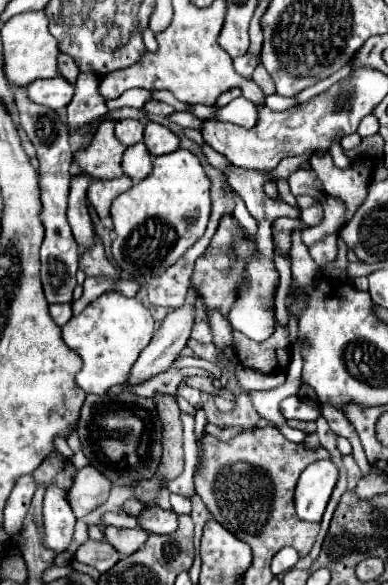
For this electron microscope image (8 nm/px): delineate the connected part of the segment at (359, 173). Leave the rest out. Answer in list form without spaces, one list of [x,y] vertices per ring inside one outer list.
[[[329,152],[313,154],[311,168],[317,172],[319,180],[323,182],[323,190],[331,196],[341,198],[347,204],[347,220],[351,214],[363,204],[367,196],[367,186],[371,178],[371,162],[355,160],[349,168],[339,170],[333,166]]]

